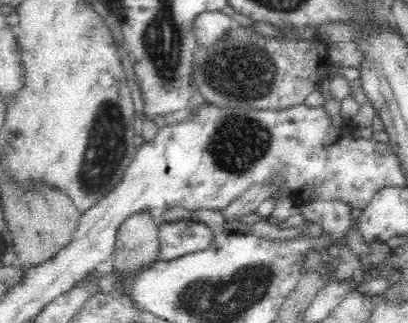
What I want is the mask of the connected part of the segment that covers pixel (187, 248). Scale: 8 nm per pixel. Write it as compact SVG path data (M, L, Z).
M191 218L159 223L157 236L161 261L201 252L215 242L215 232L211 227Z

